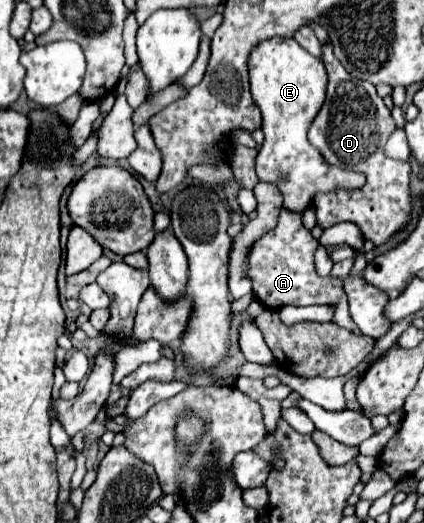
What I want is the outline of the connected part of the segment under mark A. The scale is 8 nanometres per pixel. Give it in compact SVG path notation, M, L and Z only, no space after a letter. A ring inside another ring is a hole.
M282 209L278 225L264 233L246 255L246 277L252 279L252 291L266 309L282 309L286 305L330 305L334 307L334 319L338 327L350 329L362 335L348 313L348 299L344 289L332 277L320 277L314 269L314 253L318 241L302 225L302 217L286 213Z

